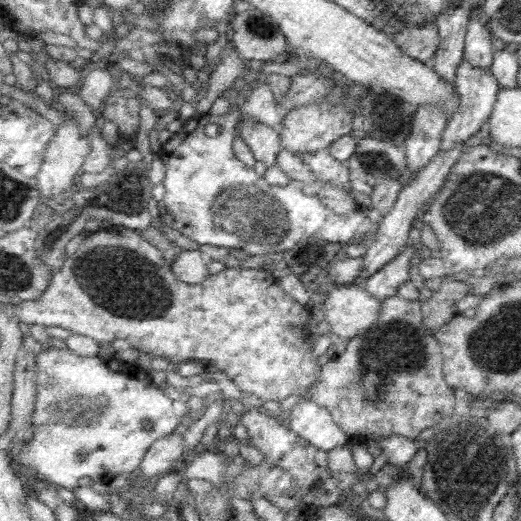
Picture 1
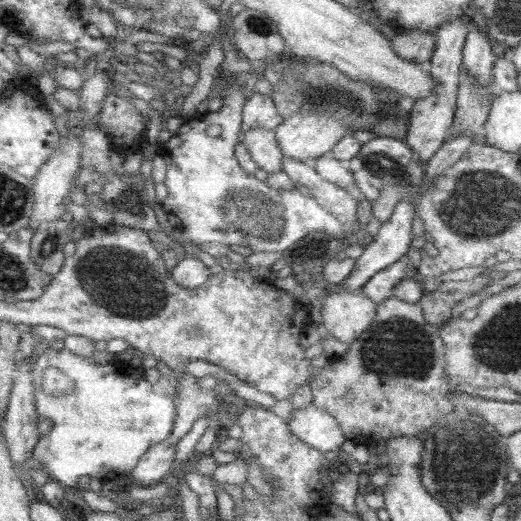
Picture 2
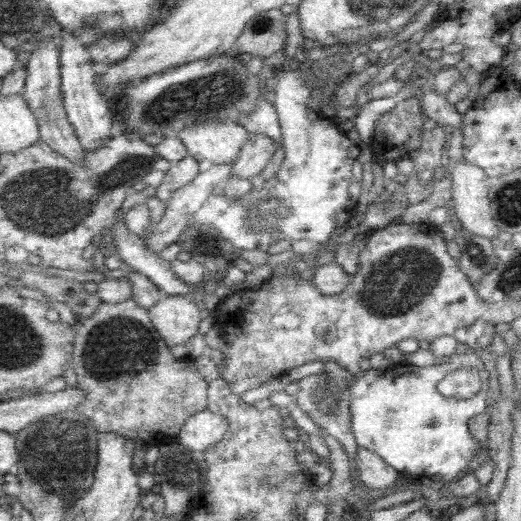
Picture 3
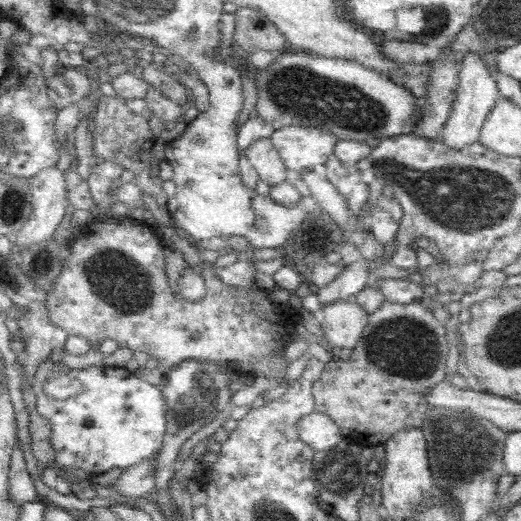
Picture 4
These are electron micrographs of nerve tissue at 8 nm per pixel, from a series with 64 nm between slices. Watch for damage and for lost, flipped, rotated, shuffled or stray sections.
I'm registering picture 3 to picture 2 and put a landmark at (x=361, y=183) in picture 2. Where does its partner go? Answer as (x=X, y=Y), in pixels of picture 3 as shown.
(x=159, y=183)

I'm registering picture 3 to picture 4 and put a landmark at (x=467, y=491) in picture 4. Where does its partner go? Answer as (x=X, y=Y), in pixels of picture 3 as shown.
(x=53, y=491)

